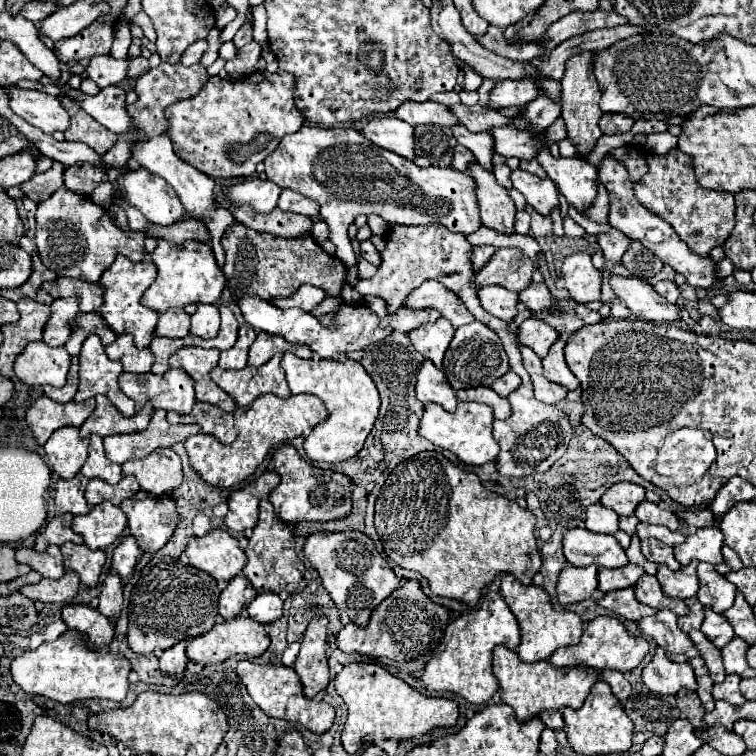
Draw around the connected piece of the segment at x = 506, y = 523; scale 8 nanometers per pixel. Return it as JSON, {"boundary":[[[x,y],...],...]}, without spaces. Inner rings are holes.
{"boundary":[[[424,451],[394,469],[394,473],[380,489],[374,519],[384,551],[394,563],[398,563],[402,569],[420,573],[428,581],[434,595],[456,599],[470,607],[478,605],[482,589],[490,585],[500,573],[510,573],[522,585],[530,585],[532,577],[542,567],[542,557],[538,553],[534,537],[534,515],[526,509],[520,509],[516,501],[484,489],[474,473],[466,473],[464,469],[452,465],[438,451]]]}

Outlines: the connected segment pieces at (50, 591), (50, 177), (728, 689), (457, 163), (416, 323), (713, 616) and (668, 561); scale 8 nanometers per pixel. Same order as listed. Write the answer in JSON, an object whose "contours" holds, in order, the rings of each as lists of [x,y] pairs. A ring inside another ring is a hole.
{"contours":[[[[66,571],[62,579],[42,579],[38,585],[22,587],[22,595],[42,603],[70,603],[78,593],[80,577],[74,571]]],[[[56,161],[46,173],[32,175],[32,179],[28,179],[28,181],[22,185],[24,195],[30,197],[30,199],[36,201],[36,203],[48,199],[48,197],[64,183],[64,171],[66,171],[66,165]]],[[[726,675],[726,679],[718,685],[714,685],[712,689],[712,697],[714,699],[722,699],[722,701],[728,701],[730,705],[744,705],[744,697],[738,689],[738,683],[740,683],[740,677],[738,675]]],[[[458,145],[456,147],[456,153],[454,153],[452,167],[458,169],[458,171],[466,171],[470,163],[476,163],[476,157],[470,153],[470,149],[466,149],[464,145]]],[[[398,309],[394,315],[388,315],[382,319],[382,323],[386,323],[388,327],[392,327],[394,331],[400,331],[400,333],[410,333],[412,329],[418,329],[426,323],[434,323],[438,319],[438,311],[402,311]]],[[[710,607],[704,609],[704,623],[702,623],[702,633],[720,649],[726,643],[730,643],[730,639],[734,637],[734,629],[730,627],[730,623],[726,623],[724,615],[718,615],[714,611],[710,611]]],[[[644,539],[642,541],[642,553],[648,561],[652,563],[662,563],[666,565],[668,569],[672,571],[678,571],[682,565],[674,559],[674,553],[672,553],[672,547],[666,547],[664,543],[658,543],[656,539]]]]}

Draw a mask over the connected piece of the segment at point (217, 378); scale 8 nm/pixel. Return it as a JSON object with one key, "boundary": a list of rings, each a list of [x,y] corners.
{"boundary":[[[278,353],[262,367],[246,367],[240,371],[226,371],[216,367],[210,371],[210,377],[236,401],[236,407],[246,407],[256,397],[266,393],[286,399],[290,397],[290,389],[286,383],[286,375],[280,367],[280,359],[282,355]]]}

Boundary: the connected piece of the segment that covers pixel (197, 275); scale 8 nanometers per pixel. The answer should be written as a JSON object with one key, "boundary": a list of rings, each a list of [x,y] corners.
{"boundary":[[[158,239],[158,247],[152,251],[152,263],[158,271],[152,287],[146,289],[140,303],[150,307],[156,313],[166,313],[172,307],[186,307],[188,303],[214,303],[220,299],[222,289],[226,287],[226,277],[222,269],[216,265],[214,253],[208,243],[184,243],[182,247],[174,247],[172,243]]]}

